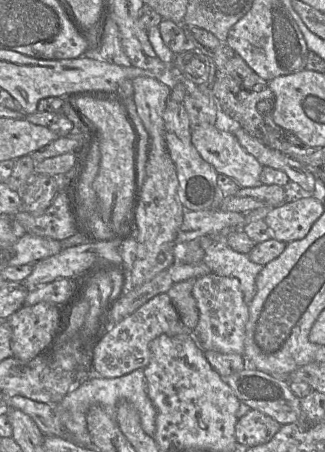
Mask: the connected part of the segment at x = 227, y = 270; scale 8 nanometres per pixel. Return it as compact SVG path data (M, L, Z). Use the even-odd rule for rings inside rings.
M219 239L205 248L203 262L215 275L237 278L244 300L249 305L256 293L256 278L262 265L252 262L248 255L231 249L226 239Z

